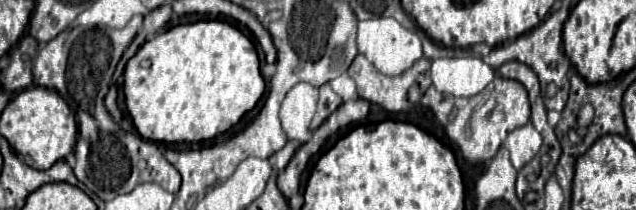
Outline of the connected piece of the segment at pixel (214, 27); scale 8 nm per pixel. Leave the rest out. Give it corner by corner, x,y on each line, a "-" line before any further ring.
207,19
207,21
195,21
195,23
185,23
185,25
175,25
171,29
165,29
165,31
159,31
153,39
147,39
139,51
127,61
125,65
125,71
123,71
123,93
125,93
125,103
127,103
127,111
133,119
133,125
137,127
139,135
143,139
149,139
149,141
161,141
161,143
183,143
183,141
189,141
189,143
195,143
195,141
205,141
205,139
213,139
215,135
221,135
225,133
227,129
231,129
247,111
251,111
257,101
263,97
265,93
265,81
261,77
261,71
259,71
259,57
257,57
257,51
255,51
255,45
249,41
249,37
245,37
237,27
229,25
227,21
219,21
219,19

